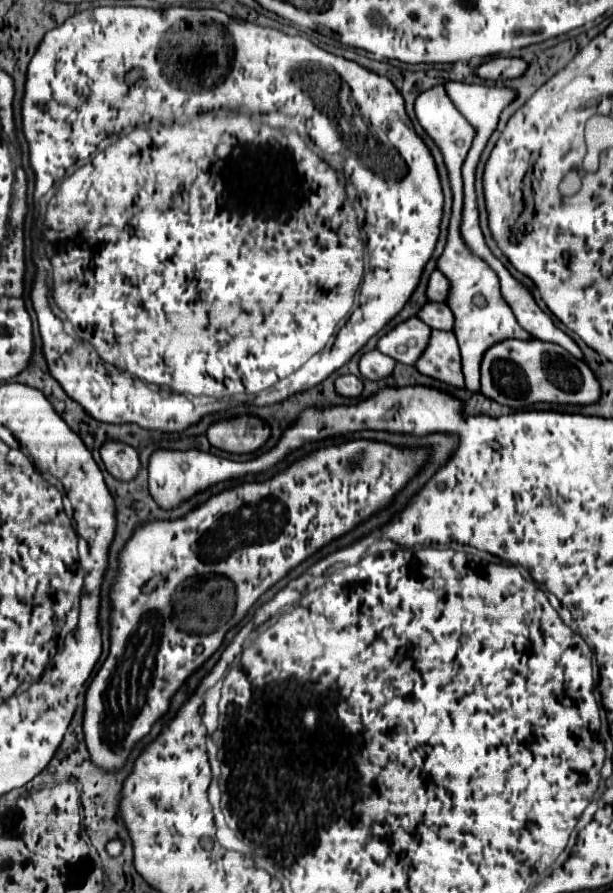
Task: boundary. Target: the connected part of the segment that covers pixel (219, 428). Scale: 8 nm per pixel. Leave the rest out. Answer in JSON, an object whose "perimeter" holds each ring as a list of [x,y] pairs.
{"perimeter":[[[237,417],[213,423],[207,429],[207,439],[213,447],[227,453],[255,453],[271,435],[267,423],[257,417]]]}

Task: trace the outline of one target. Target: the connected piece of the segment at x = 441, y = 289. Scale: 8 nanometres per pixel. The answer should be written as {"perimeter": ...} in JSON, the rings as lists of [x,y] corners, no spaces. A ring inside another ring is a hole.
{"perimeter":[[[433,271],[427,287],[427,297],[429,301],[439,301],[445,303],[449,297],[449,279],[441,271]]]}

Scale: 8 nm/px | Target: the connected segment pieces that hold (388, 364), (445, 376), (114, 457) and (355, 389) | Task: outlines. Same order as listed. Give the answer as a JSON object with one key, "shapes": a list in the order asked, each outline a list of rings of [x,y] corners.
{"shapes":[[[[371,351],[371,353],[365,353],[359,361],[359,369],[361,369],[361,375],[369,381],[379,381],[379,379],[385,379],[393,373],[395,369],[395,361],[379,351]]],[[[433,329],[429,347],[417,361],[417,371],[437,379],[451,387],[465,387],[463,373],[461,373],[461,357],[459,357],[459,345],[453,333],[437,331]]],[[[109,441],[105,447],[101,447],[101,459],[105,463],[105,469],[119,481],[131,481],[139,475],[139,455],[125,443]]],[[[343,375],[335,381],[335,389],[343,397],[359,397],[363,391],[363,383],[355,375]]]]}

